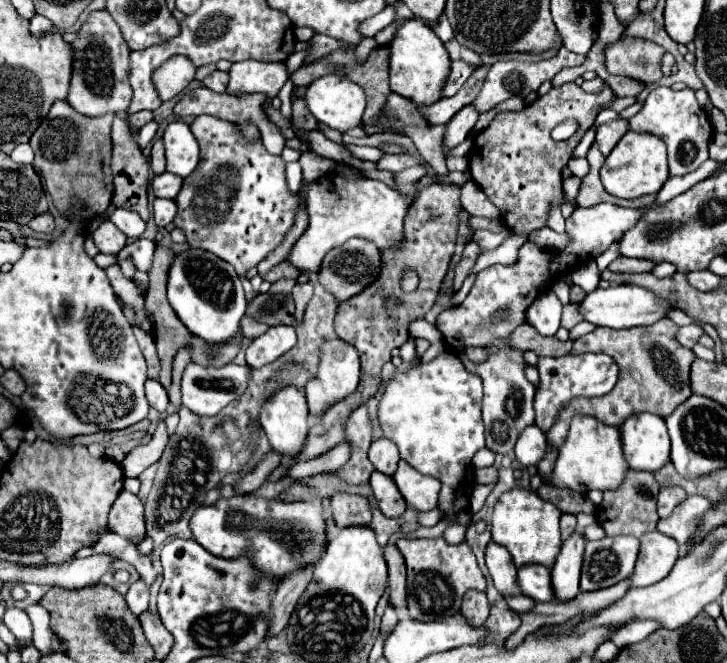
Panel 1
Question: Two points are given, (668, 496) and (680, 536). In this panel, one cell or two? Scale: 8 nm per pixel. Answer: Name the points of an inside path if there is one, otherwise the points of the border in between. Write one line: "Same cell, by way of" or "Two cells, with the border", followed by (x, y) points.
Two cells, with the border (659, 518), (669, 516), (672, 510), (687, 498), (687, 495)

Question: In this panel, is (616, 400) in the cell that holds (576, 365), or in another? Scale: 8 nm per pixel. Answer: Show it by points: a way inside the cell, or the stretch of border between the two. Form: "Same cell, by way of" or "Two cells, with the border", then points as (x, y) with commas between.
Two cells, with the border (546, 433), (555, 424), (556, 416), (559, 416), (560, 410), (564, 409), (570, 400), (577, 397), (602, 397), (611, 392), (615, 386)

